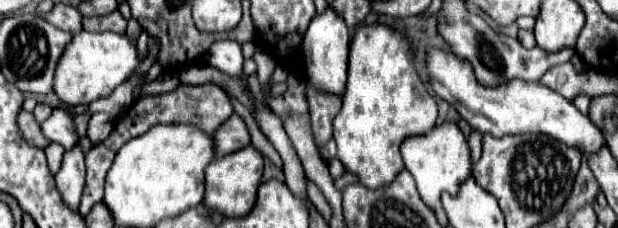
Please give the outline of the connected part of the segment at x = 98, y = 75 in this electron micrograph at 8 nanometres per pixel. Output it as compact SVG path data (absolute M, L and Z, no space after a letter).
M80 31L72 37L54 73L54 93L70 107L90 105L100 97L108 97L120 83L124 83L140 65L136 43L118 33L88 33Z

